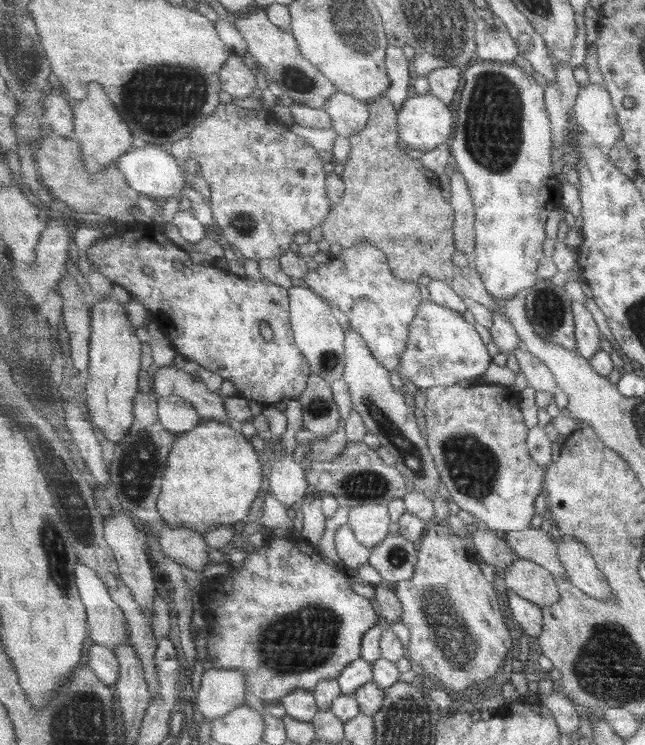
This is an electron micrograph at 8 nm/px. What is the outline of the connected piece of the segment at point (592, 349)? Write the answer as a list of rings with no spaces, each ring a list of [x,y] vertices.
[[[571,301],[570,307],[573,312],[574,351],[584,360],[589,361],[591,356],[600,349],[599,343],[602,336],[591,314],[585,310],[584,306],[581,306],[581,303]]]

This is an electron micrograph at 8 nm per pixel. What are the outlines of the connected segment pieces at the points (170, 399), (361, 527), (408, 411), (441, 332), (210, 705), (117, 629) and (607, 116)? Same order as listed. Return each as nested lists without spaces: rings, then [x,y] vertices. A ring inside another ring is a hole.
[[[157,396],[157,402],[161,424],[172,433],[181,434],[193,430],[203,420],[194,405],[181,396]]]
[[[368,504],[350,507],[348,522],[356,539],[372,549],[389,536],[391,526],[390,509],[385,505]]]
[[[349,326],[346,332],[346,368],[345,382],[349,384],[349,392],[354,410],[363,417],[365,426],[376,434],[383,447],[395,456],[395,467],[407,477],[413,489],[422,491],[429,497],[437,495],[442,483],[434,455],[417,424],[417,418],[411,406],[407,406],[403,391],[394,388],[391,382],[391,371],[377,361],[371,348],[361,333]]]
[[[428,299],[421,303],[415,320],[409,325],[409,341],[401,354],[398,371],[419,389],[427,390],[483,377],[491,364],[487,344],[481,340],[475,326],[460,312]]]
[[[206,669],[198,690],[197,705],[204,720],[212,721],[245,705],[246,676],[238,670]]]
[[[79,562],[75,569],[76,581],[88,613],[89,636],[94,643],[115,650],[121,643],[129,643],[128,620],[120,606],[111,598],[107,585],[90,566]]]
[[[588,82],[580,87],[572,110],[574,120],[583,129],[584,135],[599,148],[608,150],[612,144],[622,140],[609,93],[603,86]]]

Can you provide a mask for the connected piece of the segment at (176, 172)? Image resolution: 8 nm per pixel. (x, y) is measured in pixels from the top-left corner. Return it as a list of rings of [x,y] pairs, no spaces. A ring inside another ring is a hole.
[[[134,146],[127,154],[123,155],[117,162],[118,167],[127,177],[128,183],[141,195],[150,198],[173,198],[173,196],[184,195],[187,185],[185,182],[186,172],[179,168],[179,160],[171,153],[157,148],[157,146]]]

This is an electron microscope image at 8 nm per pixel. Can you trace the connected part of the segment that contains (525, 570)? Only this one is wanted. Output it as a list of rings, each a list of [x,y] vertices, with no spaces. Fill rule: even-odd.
[[[519,557],[505,572],[504,579],[510,590],[514,590],[534,606],[541,608],[558,602],[557,583],[551,573],[542,565],[535,564],[535,561]]]

